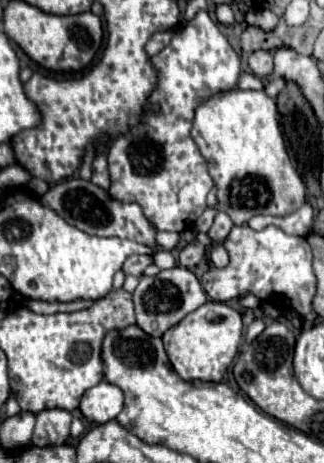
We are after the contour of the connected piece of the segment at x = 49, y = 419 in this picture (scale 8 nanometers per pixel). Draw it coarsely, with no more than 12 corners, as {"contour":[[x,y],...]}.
{"contour":[[47,409],[37,415],[33,445],[69,441],[71,413]]}

